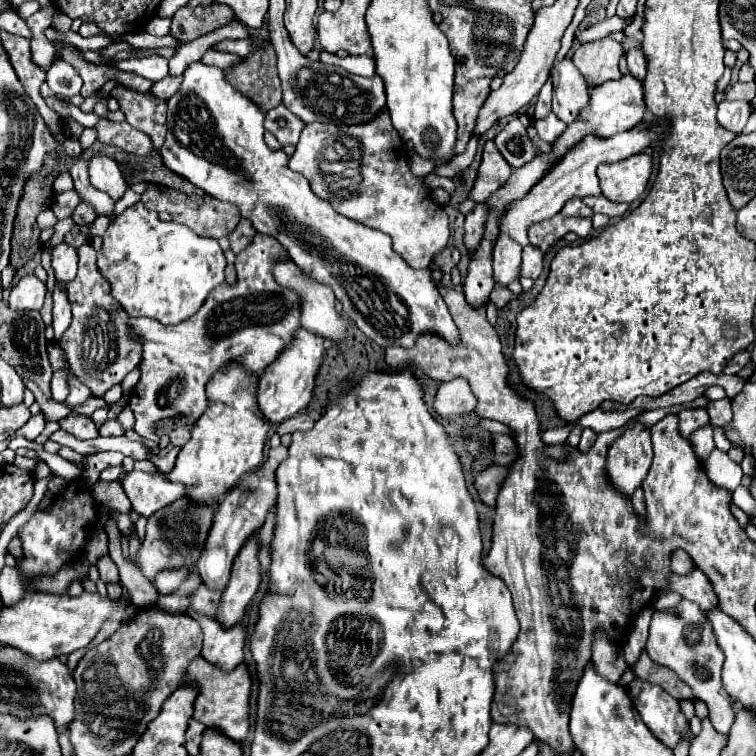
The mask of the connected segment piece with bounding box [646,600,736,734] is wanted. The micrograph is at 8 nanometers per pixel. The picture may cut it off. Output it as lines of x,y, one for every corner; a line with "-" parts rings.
682,600
672,608
655,611
650,622
646,652
656,664
674,670
680,676
680,680
684,680
692,688
692,692
706,702
710,710
710,722
720,734
730,732
730,726
736,718
736,708
726,696
720,680
724,652
720,652
720,646
716,644
716,636
712,632
712,624
708,624
708,616
704,616
696,602

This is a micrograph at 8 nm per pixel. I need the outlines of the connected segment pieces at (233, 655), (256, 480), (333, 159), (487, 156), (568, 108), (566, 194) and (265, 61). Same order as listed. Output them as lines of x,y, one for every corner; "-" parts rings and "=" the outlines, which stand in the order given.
202,628
202,656
220,670
234,670
244,658
244,628
=
284,446
272,448
268,452
266,462
260,468
244,474
240,478
240,482
220,502
220,506
216,510
216,516
214,516
214,526
212,526
212,530
208,534
208,540
206,540
206,548
204,548
204,552
202,552
202,556
200,556
198,564
196,564
196,570
198,570
200,578
202,578
202,582
210,590
224,590
228,586
230,570
232,570
232,562
234,562
236,554
246,544
246,540
256,530
260,530
260,526
264,524
264,518
266,518
268,510
276,502
276,478
274,478
274,472
276,472
278,464
286,456
288,456
288,448
284,448
=
388,110
380,112
370,124
354,124
354,126
336,126
322,122
306,124
296,144
296,152
288,160
288,166
294,172
306,176
312,192
328,200
338,214
356,220
360,224
366,224
370,228
376,228
380,232
386,232
392,238
394,252
400,254
408,266
430,268
436,254
446,248
450,238
448,214
434,202
432,190
424,186
424,180
412,174
406,150
402,148
402,138
392,128
=
488,140
484,144
482,164
478,168
478,176
476,176
476,182
474,182
468,198
472,198
474,202
484,202
492,192
496,192
508,180
510,172
512,172
512,168
508,166
508,162
502,158
502,154
494,146
494,142
=
562,58
552,68
552,110
556,116
570,124
576,120
580,108
588,104
588,88
576,66
570,62
570,58
=
656,122
652,126
634,126
632,130
620,132
612,138
606,138
606,140
596,138
596,136
588,136
572,152
568,152
556,166
552,166
550,172
540,180
540,184
536,184
522,200
516,200
514,204
510,204
508,212
504,214
504,218
500,222
500,232
510,234
510,238
514,238
520,246
528,246
530,242
526,236
526,230
530,224
536,224
544,218
552,218
554,214
558,214
562,210
562,206
570,198
584,198
584,196
600,196
602,194
598,176
596,176
598,164
616,162
616,160
624,160
628,156
640,154
642,150
646,150
650,146
650,142
658,140
662,132
664,132
664,128
660,126
660,122
=
258,44
254,52
242,58
238,68
226,72
226,80
244,96
252,98
262,112
282,102
280,78
274,62
274,48
270,44

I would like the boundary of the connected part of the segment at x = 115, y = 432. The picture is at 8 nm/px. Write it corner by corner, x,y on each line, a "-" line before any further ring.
106,420
104,424
100,424
100,436
122,436
124,428
118,420

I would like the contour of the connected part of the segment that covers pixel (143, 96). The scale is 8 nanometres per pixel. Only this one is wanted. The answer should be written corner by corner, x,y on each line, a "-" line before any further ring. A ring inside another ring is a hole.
116,86
110,96
118,100
126,122
148,134
158,150
166,136
166,100
156,98
152,92
136,92
124,86

